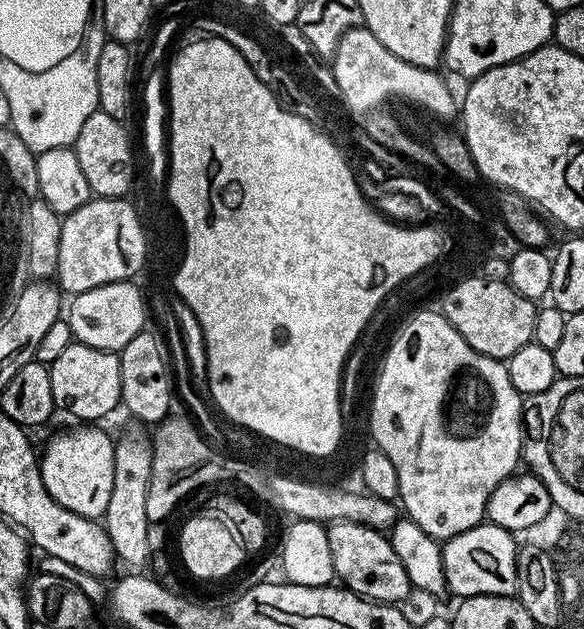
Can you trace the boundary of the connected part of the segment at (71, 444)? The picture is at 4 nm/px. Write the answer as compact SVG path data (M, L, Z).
M80 429L84 430L56 438L52 446L42 450L40 471L46 492L50 492L62 508L70 508L70 512L78 516L100 520L106 512L106 504L110 504L110 488L114 488L114 438L104 430Z

